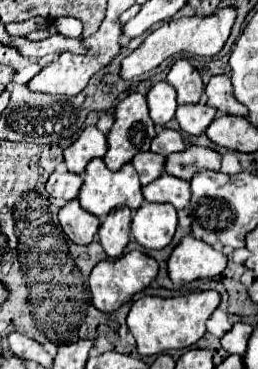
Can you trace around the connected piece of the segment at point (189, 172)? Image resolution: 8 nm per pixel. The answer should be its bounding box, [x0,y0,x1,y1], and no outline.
[166,145,220,179]

